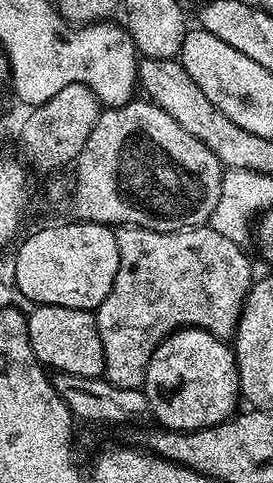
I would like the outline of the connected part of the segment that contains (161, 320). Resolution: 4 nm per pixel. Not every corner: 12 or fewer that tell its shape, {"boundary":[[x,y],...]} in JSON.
{"boundary":[[208,223],[116,229],[103,380],[141,388],[177,329],[235,338],[254,284]]}

